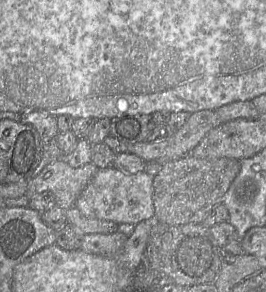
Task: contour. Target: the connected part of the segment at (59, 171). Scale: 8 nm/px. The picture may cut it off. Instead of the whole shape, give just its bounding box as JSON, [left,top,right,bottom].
[25,159,97,210]

